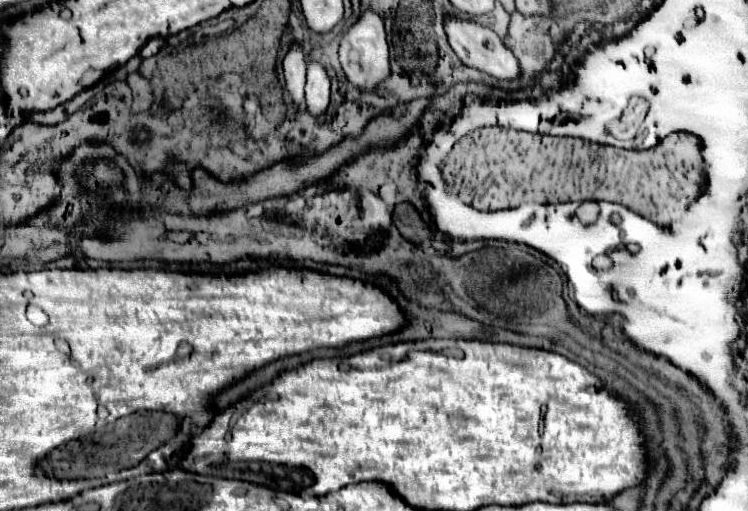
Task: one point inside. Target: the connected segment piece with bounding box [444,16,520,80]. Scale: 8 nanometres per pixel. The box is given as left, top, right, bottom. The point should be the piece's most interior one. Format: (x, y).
(477, 46)

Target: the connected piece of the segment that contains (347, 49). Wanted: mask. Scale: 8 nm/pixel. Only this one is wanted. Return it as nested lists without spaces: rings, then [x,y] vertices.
[[[362,12],[358,22],[340,40],[340,64],[346,78],[360,90],[372,90],[390,74],[390,54],[384,32],[384,18],[378,12]]]

